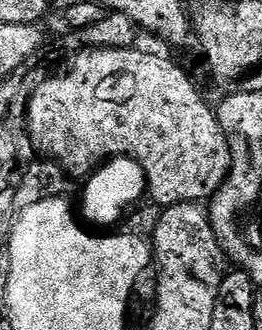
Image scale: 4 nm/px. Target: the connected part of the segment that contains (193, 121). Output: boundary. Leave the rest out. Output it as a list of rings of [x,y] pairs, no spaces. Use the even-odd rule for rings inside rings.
[[[91,48],[75,52],[72,68],[65,75],[56,75],[53,79],[48,79],[45,83],[40,83],[36,87],[36,92],[31,92],[28,99],[28,113],[26,122],[28,134],[33,148],[37,147],[41,151],[41,156],[53,160],[64,169],[69,176],[92,175],[97,168],[105,161],[115,159],[116,156],[128,156],[136,159],[138,165],[145,171],[145,181],[147,183],[147,194],[154,202],[160,203],[161,208],[173,207],[179,203],[200,203],[211,199],[215,191],[222,185],[222,181],[228,175],[228,170],[232,164],[230,149],[226,145],[226,137],[216,120],[215,110],[206,100],[200,96],[198,88],[192,84],[192,79],[176,63],[171,63],[168,59],[163,59],[160,55],[151,55],[148,51],[138,51],[139,49],[128,48]]]

